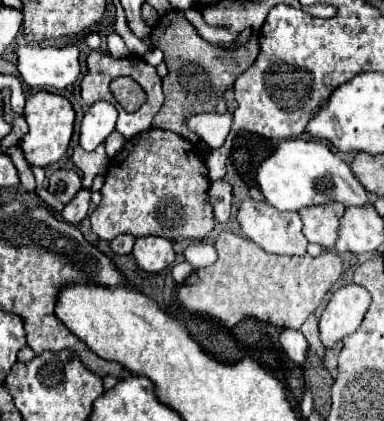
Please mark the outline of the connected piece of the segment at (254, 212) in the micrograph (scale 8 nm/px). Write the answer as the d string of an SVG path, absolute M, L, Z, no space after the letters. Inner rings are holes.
M248 199L248 201L240 203L238 223L240 223L244 235L248 239L252 239L256 245L260 245L268 253L276 253L276 255L306 255L308 241L304 239L302 223L300 223L298 213L282 213L282 211L274 209L272 205L264 203L264 201Z

